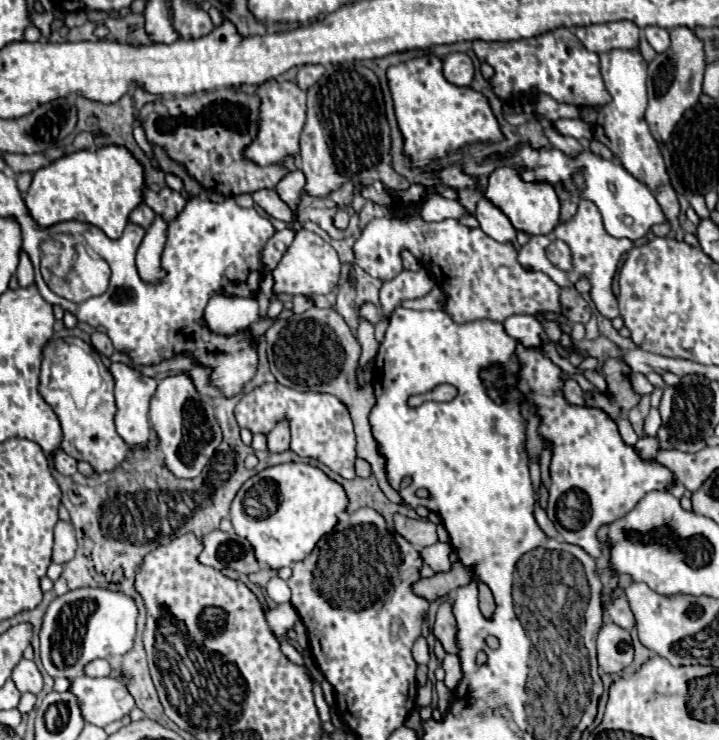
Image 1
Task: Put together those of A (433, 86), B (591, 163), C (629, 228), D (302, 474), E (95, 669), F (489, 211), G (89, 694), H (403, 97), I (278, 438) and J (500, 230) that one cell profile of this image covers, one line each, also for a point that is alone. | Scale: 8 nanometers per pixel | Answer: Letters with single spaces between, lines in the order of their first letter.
A H
B C
D
E
F J
G
I

